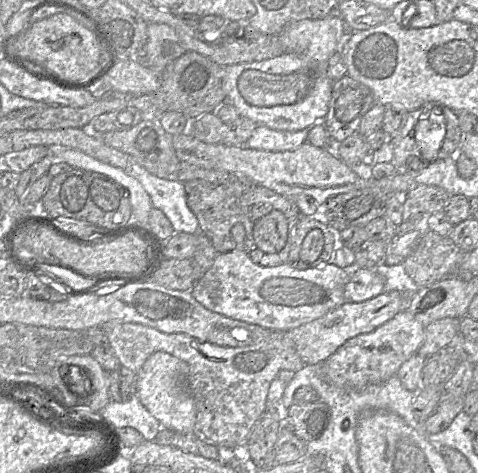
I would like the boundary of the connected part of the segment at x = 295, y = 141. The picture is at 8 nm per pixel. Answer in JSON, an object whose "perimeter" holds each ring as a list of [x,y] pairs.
{"perimeter":[[[258,125],[245,145],[251,149],[268,152],[293,151],[307,142],[308,131],[309,129],[281,131]]]}

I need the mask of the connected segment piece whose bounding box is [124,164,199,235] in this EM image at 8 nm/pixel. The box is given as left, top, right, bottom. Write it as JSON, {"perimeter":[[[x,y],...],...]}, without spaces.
{"perimeter":[[[130,164],[124,170],[141,183],[153,207],[165,214],[176,233],[199,233],[198,219],[187,205],[184,183],[159,178],[139,164]]]}

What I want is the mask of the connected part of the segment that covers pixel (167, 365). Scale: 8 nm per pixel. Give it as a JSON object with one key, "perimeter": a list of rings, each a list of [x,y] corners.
{"perimeter":[[[158,351],[153,353],[137,373],[136,395],[144,407],[162,427],[181,433],[193,433],[196,423],[196,405],[186,389],[188,365],[177,357]]]}

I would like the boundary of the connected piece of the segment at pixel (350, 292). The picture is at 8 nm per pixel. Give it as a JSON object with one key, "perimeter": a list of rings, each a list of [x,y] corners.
{"perimeter":[[[352,268],[350,279],[345,286],[346,302],[361,303],[385,292],[385,280],[374,269]]]}

